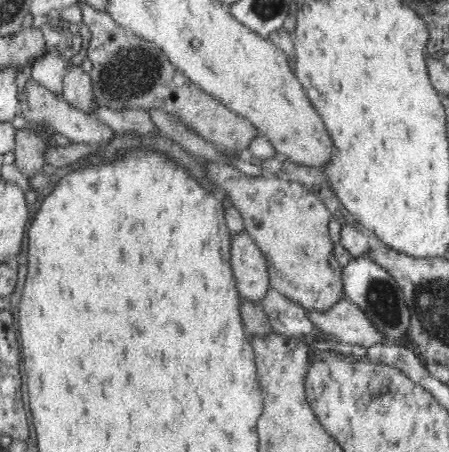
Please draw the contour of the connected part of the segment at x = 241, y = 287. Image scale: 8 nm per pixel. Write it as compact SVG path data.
M246 232L230 236L230 267L240 296L260 304L270 288L267 265L259 247Z

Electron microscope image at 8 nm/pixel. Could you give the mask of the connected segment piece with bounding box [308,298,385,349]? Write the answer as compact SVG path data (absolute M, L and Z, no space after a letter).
M348 298L340 299L327 311L312 311L308 318L322 333L336 337L343 348L359 346L362 349L370 349L385 342L384 333Z

